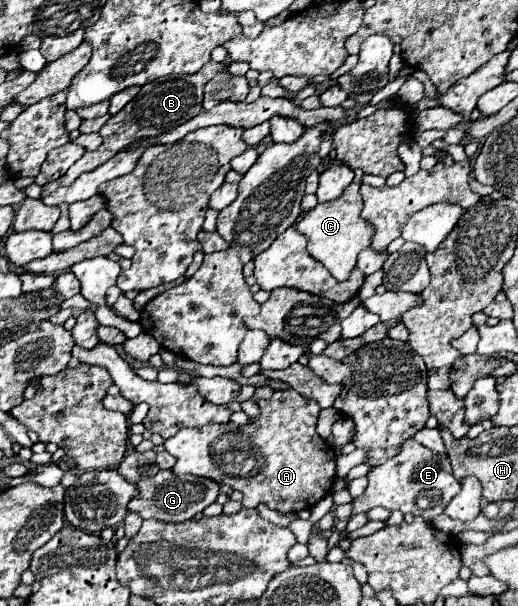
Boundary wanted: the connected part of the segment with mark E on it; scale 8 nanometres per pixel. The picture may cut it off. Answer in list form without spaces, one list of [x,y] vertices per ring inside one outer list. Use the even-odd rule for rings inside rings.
[[[408,438],[402,446],[402,452],[394,458],[388,458],[384,464],[374,466],[368,472],[368,488],[362,496],[354,498],[352,502],[352,516],[366,512],[374,506],[384,506],[388,510],[400,510],[410,512],[414,516],[422,516],[424,520],[432,520],[436,514],[442,514],[446,504],[460,492],[460,480],[454,478],[452,466],[448,462],[448,456],[440,456],[426,446],[420,446],[414,438]],[[418,496],[426,498],[426,508],[418,506]]]

